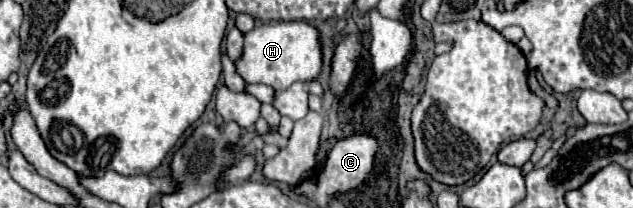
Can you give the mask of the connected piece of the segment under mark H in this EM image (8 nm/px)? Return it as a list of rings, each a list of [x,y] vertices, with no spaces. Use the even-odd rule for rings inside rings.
[[[304,20],[270,22],[256,26],[244,36],[244,52],[242,58],[236,62],[236,68],[246,82],[262,82],[272,86],[274,90],[286,90],[298,80],[318,80],[322,72],[320,32]]]

